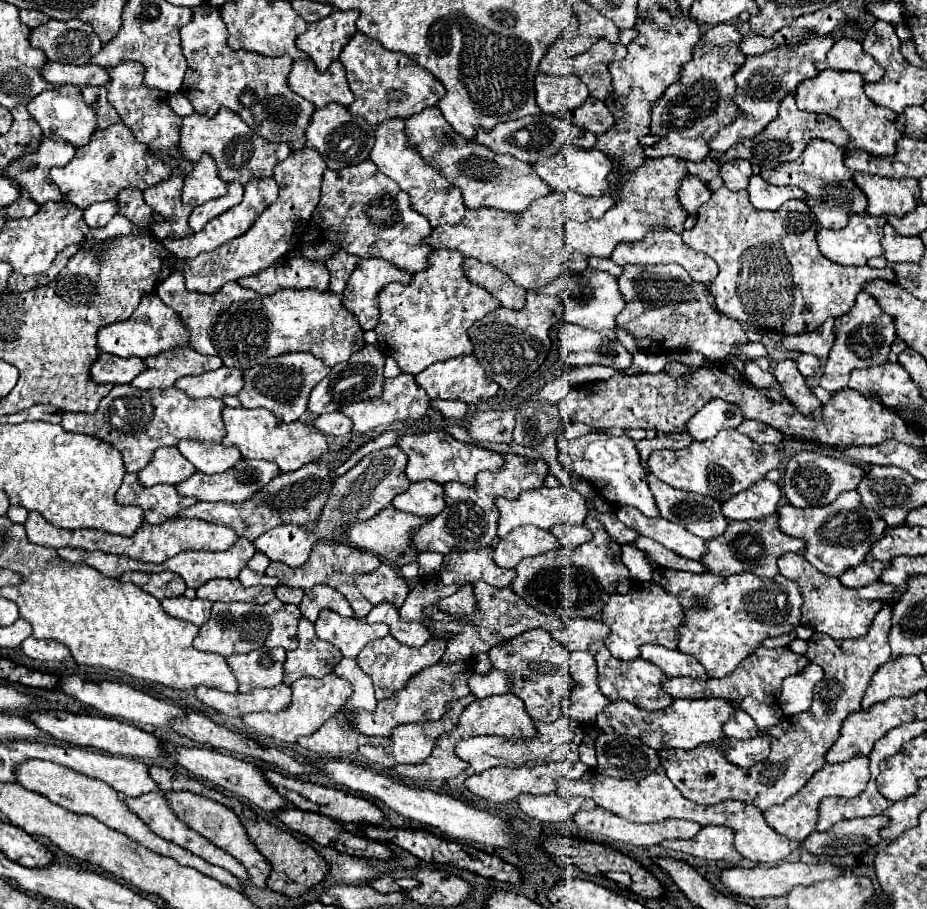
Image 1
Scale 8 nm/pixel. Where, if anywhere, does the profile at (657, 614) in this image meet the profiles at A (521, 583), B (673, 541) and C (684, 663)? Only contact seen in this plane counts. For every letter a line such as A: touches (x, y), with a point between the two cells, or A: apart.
A: touches (612, 595)
B: apart
C: touches (655, 644)

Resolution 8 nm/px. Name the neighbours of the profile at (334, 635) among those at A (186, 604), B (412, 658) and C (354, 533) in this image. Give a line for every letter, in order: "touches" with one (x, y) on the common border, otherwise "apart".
A: apart
B: touches (369, 642)
C: apart

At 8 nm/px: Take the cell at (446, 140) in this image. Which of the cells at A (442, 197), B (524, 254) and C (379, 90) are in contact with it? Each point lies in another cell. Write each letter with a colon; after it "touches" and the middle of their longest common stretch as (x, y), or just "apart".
A: touches (433, 165)
B: touches (509, 211)
C: touches (420, 112)

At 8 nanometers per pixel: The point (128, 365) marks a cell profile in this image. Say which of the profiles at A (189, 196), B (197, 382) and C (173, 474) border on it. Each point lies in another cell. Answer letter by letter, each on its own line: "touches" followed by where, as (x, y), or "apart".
A: apart
B: apart
C: apart

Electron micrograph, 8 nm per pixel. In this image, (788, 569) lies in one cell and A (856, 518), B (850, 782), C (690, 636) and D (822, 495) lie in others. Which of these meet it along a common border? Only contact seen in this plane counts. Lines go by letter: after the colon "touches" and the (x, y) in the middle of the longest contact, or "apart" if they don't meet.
A: touches (817, 568)
B: apart
C: touches (800, 591)
D: apart

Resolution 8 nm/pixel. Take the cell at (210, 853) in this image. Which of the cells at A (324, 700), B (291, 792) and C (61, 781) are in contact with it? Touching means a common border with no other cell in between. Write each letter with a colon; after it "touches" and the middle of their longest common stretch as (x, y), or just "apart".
A: apart
B: apart
C: touches (177, 844)

